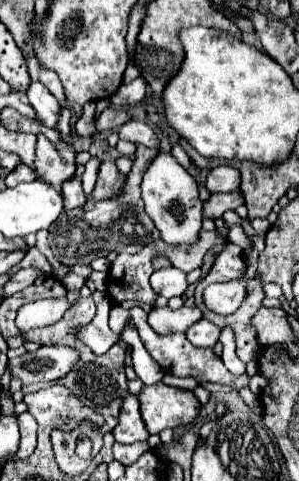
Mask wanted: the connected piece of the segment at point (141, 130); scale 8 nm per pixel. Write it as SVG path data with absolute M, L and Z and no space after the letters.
M128 121L120 127L120 133L118 133L118 139L122 141L130 141L134 145L146 145L146 147L158 147L158 137L156 133L152 131L152 127L148 127L144 121Z

